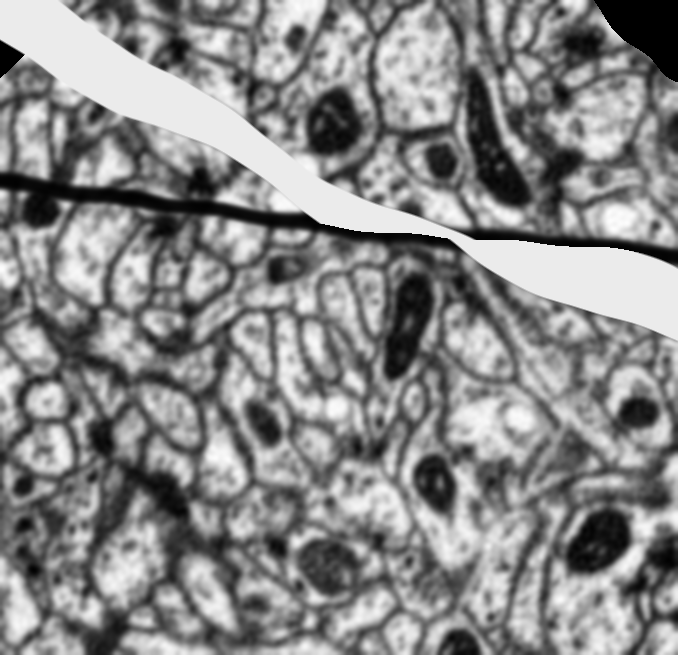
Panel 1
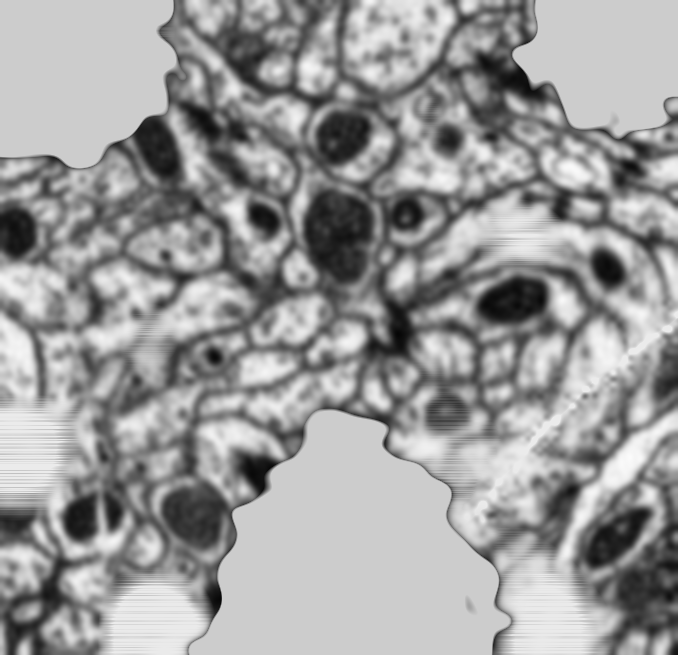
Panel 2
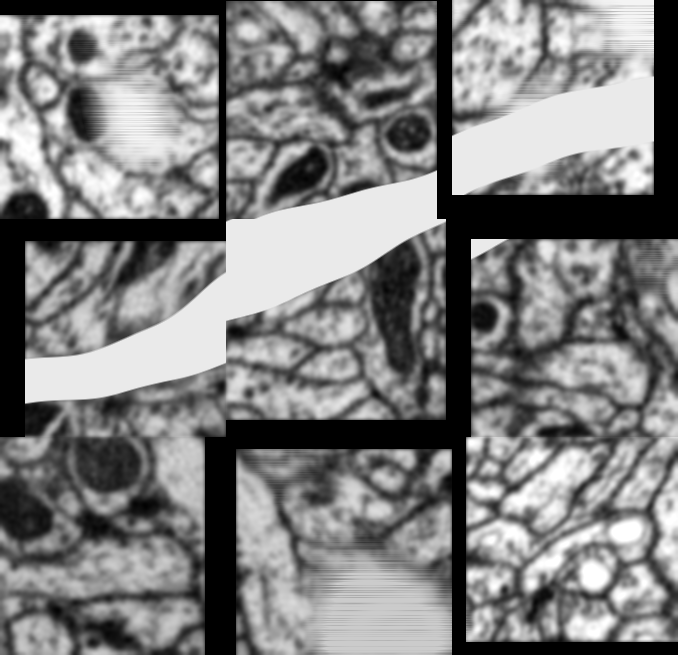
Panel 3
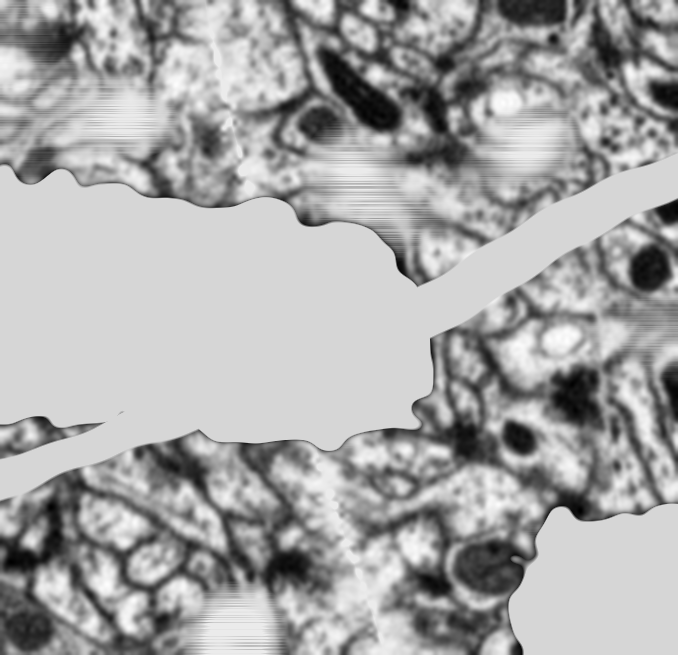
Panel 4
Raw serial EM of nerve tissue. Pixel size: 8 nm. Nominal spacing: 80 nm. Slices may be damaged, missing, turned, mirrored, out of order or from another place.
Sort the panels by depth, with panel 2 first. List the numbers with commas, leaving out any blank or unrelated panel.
2, 3, 4, 1

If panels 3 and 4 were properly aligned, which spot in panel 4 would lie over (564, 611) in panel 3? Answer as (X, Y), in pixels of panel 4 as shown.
(20, 520)

